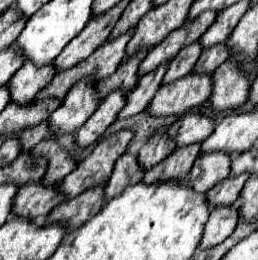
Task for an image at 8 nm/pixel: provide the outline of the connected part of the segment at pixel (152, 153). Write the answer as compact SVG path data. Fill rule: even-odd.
M159 132L153 134L147 144L139 150L137 160L139 160L139 168L143 172L147 172L149 168L153 168L155 164L159 164L161 160L165 160L165 156L169 156L175 150L175 142L167 140L165 136L161 136Z

